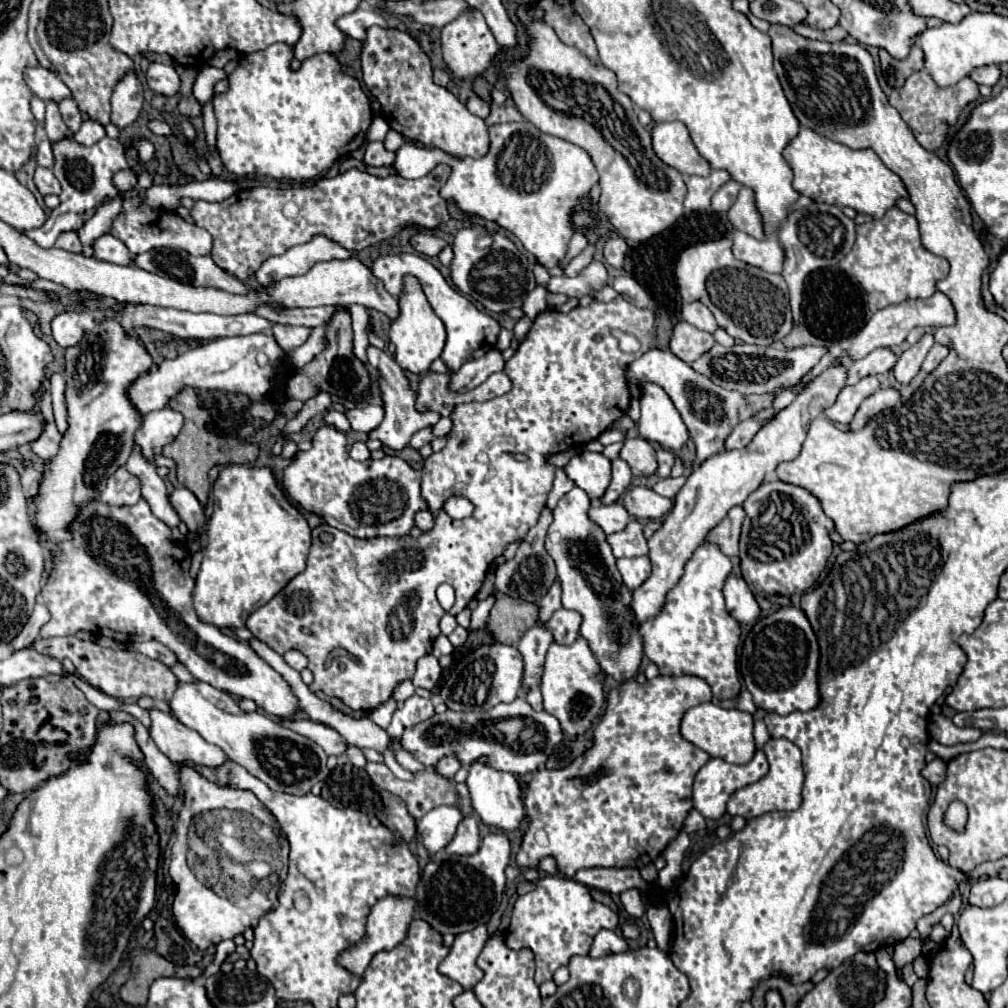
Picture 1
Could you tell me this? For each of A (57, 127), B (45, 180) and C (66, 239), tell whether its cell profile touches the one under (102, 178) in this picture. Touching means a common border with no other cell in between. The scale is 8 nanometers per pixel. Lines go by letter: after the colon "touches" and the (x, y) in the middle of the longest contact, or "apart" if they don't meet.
A: touches (62, 138)
B: touches (57, 180)
C: touches (61, 233)

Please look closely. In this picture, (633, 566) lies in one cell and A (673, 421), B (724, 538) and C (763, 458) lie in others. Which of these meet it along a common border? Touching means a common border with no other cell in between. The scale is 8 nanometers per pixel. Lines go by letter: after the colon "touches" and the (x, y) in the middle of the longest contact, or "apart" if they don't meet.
A: apart
B: apart
C: touches (648, 576)

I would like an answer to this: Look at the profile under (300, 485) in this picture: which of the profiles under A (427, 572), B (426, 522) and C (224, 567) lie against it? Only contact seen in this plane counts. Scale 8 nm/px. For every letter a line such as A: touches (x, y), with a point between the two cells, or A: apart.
A: touches (363, 538)
B: touches (416, 514)
C: touches (297, 505)

